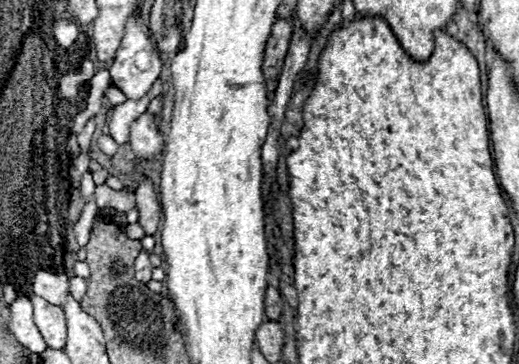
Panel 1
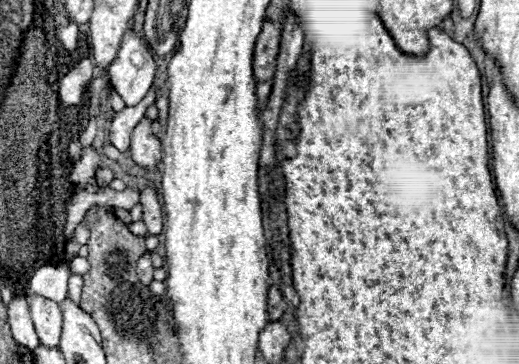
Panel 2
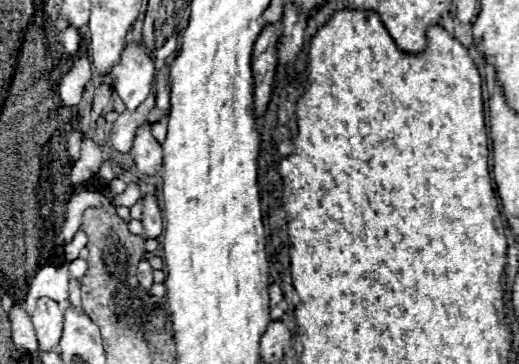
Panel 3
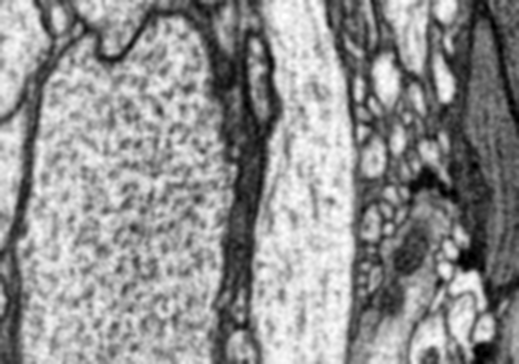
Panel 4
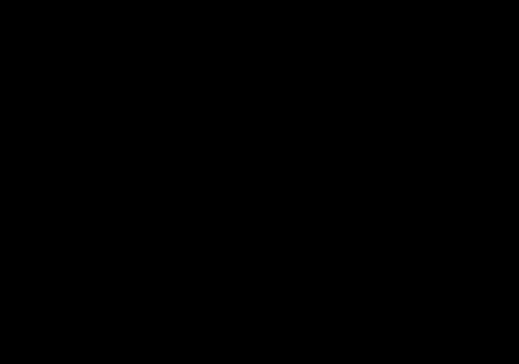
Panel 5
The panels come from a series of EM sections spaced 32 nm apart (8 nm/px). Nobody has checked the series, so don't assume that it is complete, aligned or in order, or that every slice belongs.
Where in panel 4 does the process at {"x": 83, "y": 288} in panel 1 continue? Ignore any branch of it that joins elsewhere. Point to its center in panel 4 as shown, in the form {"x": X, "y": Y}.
{"x": 441, "y": 297}

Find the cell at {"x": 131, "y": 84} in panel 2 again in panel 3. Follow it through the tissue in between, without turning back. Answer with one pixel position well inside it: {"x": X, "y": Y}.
{"x": 132, "y": 77}

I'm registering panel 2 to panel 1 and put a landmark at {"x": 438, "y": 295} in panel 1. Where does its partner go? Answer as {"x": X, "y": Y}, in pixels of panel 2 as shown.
{"x": 436, "y": 296}

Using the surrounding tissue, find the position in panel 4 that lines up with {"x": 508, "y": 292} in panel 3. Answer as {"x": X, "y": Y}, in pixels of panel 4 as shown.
{"x": 11, "y": 289}

